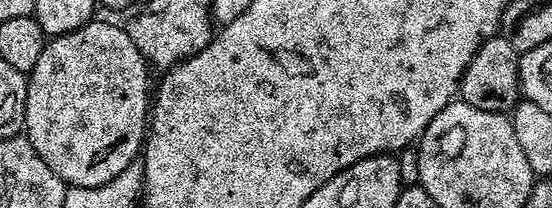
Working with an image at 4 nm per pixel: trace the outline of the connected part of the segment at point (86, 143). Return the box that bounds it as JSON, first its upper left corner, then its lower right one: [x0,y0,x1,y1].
[24,20,152,188]

